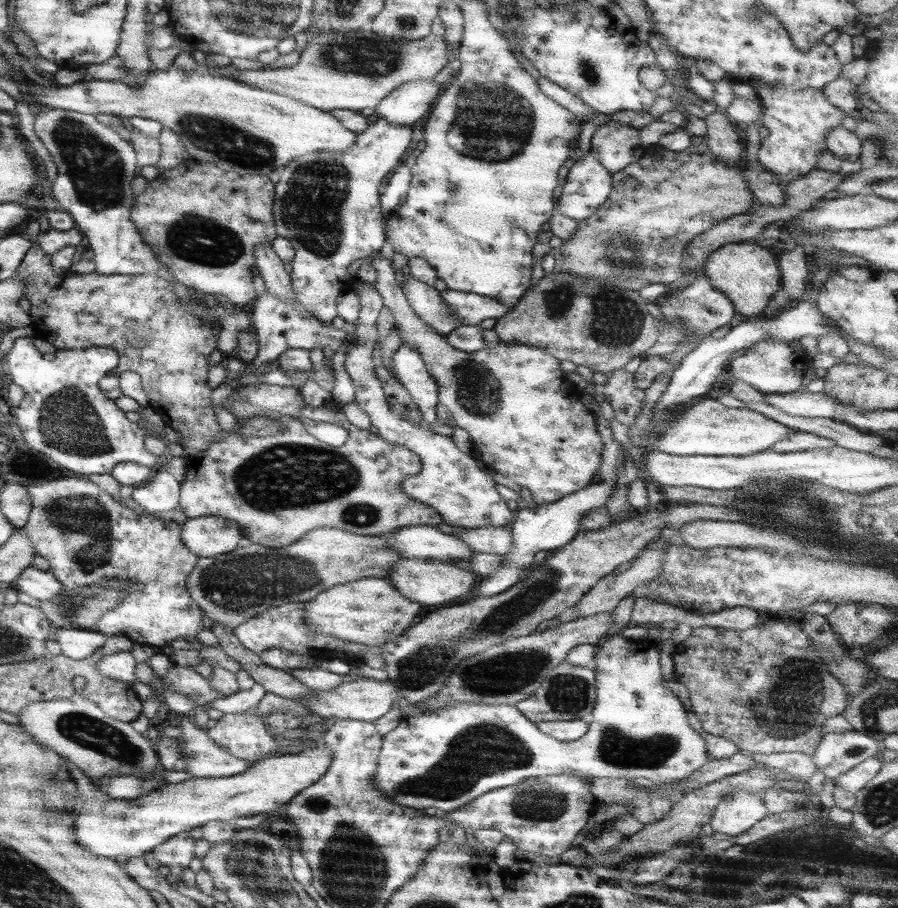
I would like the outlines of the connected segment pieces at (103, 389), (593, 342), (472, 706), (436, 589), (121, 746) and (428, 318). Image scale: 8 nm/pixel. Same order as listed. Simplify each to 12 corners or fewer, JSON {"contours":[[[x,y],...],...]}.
{"contours":[[[155,273],[15,275],[58,350],[112,348],[187,459],[224,436],[205,384],[216,330]],[[564,271],[501,318],[504,344],[607,376],[657,340],[637,291]],[[601,640],[581,738],[459,702],[382,736],[374,787],[457,811],[529,777],[674,784],[711,760],[659,650]],[[401,559],[383,577],[421,606],[469,594],[477,580],[450,563]],[[81,695],[30,702],[19,726],[93,784],[154,772],[149,734]],[[409,275],[401,288],[412,311],[445,336],[459,327],[440,292]]]}

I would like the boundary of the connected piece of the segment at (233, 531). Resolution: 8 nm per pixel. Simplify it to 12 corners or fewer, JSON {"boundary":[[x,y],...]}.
{"boundary":[[217,516],[180,525],[181,544],[198,558],[246,543],[241,528]]}

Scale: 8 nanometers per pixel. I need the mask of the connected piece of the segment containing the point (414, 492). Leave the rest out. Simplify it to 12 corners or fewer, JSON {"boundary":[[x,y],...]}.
{"boundary":[[356,281],[344,369],[387,444],[420,469],[405,496],[447,526],[509,527],[513,514],[472,453],[390,411],[374,373],[382,300]]}

